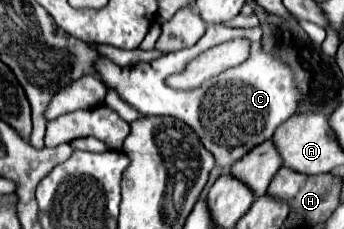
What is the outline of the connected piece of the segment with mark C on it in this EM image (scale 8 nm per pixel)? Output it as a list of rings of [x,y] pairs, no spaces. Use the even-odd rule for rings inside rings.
[[[208,26],[206,34],[192,48],[162,54],[156,60],[138,62],[124,68],[108,58],[100,58],[94,62],[94,70],[106,88],[116,90],[118,96],[132,108],[136,108],[142,116],[176,116],[192,126],[204,146],[208,146],[208,150],[214,154],[216,164],[226,170],[254,146],[270,140],[274,130],[296,112],[300,100],[300,92],[292,82],[292,70],[288,70],[288,66],[284,66],[278,58],[264,54],[260,38],[260,28],[238,30],[228,26]],[[234,38],[250,40],[250,56],[240,66],[218,74],[196,90],[172,90],[164,84],[166,76],[182,72],[184,66],[198,54],[206,52],[214,44],[222,44]]]

